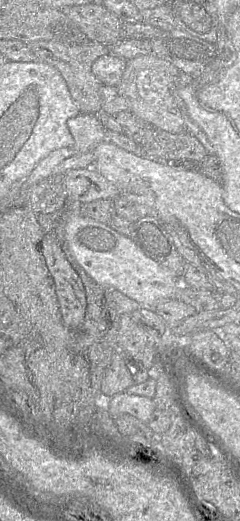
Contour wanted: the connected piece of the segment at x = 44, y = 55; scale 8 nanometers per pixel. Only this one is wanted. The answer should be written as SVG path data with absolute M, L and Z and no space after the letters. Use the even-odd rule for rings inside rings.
M36 41L27 45L38 61L47 63L59 71L80 113L99 114L102 112L100 90L103 84L92 73L92 64L99 57L109 54L107 46L93 41L81 45L71 45L57 41Z

